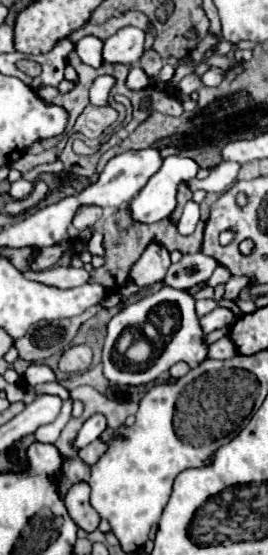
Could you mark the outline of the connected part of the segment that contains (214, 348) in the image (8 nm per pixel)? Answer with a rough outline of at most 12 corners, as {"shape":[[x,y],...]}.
{"shape":[[230,337],[208,347],[206,359],[230,359],[236,347]]}

